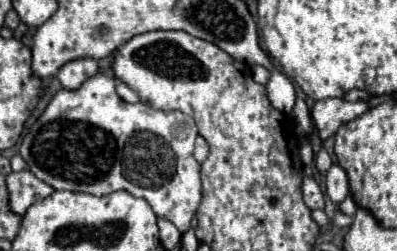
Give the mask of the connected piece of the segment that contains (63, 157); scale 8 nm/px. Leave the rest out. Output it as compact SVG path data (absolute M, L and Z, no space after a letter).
M98 73L86 79L82 87L74 91L60 89L52 97L40 119L22 139L20 155L28 169L56 191L82 191L102 197L124 189L134 197L146 199L158 217L172 221L178 231L184 233L190 227L202 197L200 163L192 155L196 137L198 131L192 117L184 115L182 111L160 111L146 103L130 105L118 97L114 77Z

